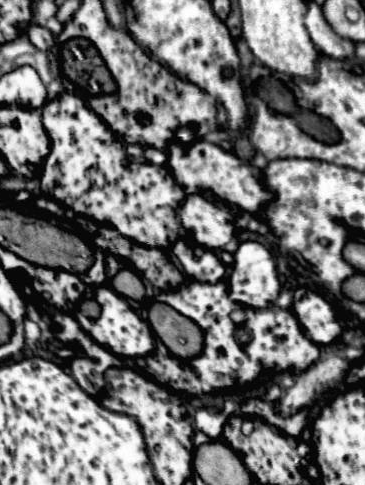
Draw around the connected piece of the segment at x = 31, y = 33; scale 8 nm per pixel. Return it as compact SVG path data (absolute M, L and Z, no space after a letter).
M29 25L27 37L29 37L29 41L31 41L37 49L41 49L41 51L49 51L49 49L53 49L55 43L57 43L57 41L55 41L55 35L53 35L49 29L39 27L39 25Z

